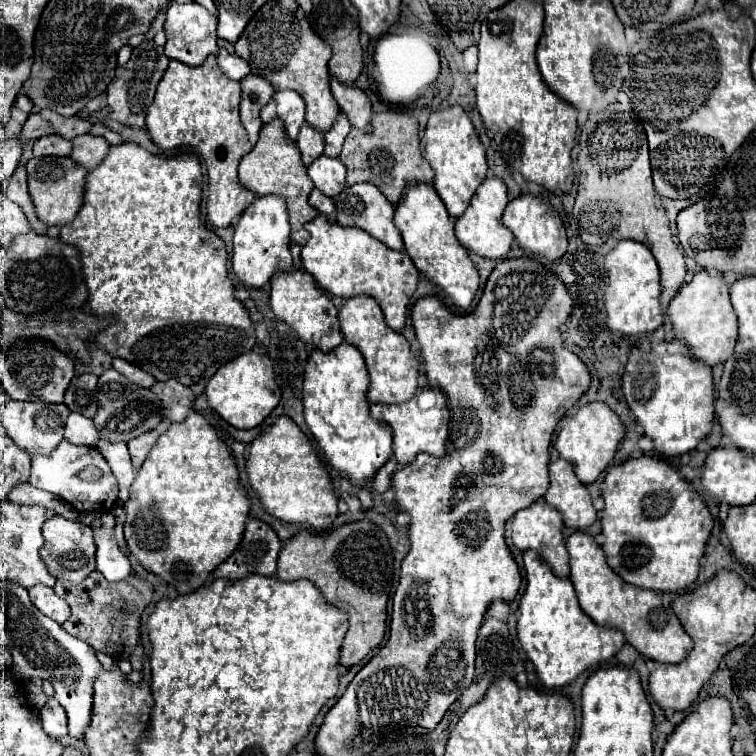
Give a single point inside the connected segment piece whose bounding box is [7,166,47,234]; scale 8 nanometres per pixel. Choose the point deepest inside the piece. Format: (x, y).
(17, 191)

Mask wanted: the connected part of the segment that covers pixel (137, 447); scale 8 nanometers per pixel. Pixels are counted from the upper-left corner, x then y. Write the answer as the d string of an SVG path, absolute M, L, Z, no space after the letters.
M151 430L151 432L145 432L137 438L133 438L127 446L129 446L129 454L131 454L131 462L135 468L141 468L141 464L145 462L149 450L153 448L153 444L157 442L159 438L159 432L157 430Z

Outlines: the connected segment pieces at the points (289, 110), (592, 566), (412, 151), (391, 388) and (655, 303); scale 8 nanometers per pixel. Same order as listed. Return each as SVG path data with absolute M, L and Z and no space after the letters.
M295 90L275 92L271 102L267 102L267 106L263 106L263 110L261 110L263 122L269 122L273 118L281 118L287 126L291 140L295 140L301 124L305 122L305 102L303 102L303 98Z
M575 530L569 538L567 538L567 550L569 550L569 564L571 564L571 582L575 586L579 604L583 608L583 612L587 612L587 616L591 616L599 626L609 626L609 628L619 628L625 634L625 640L629 644L633 644L643 656L663 662L663 664L677 664L681 660L687 658L687 654L693 648L693 640L691 636L687 636L683 624L679 622L679 618L675 616L675 612L671 608L663 606L661 594L655 590L639 590L639 586L633 584L625 584L609 566L607 566L607 558L603 554L601 544L597 544L597 540L593 536L589 536L587 532L579 532Z
M379 112L373 114L373 130L363 132L353 128L343 144L341 162L347 166L347 184L373 182L391 204L397 204L405 188L415 182L433 182L433 170L419 150L419 122L413 114L403 112Z
M353 296L339 310L341 330L347 342L355 344L365 356L365 364L371 376L367 398L371 404L401 404L415 396L419 388L419 356L411 350L403 334L391 330L385 324L381 306L371 296Z
M621 240L607 256L605 270L609 274L609 286L605 288L605 312L611 332L623 336L643 336L657 330L663 324L663 310L659 304L661 284L659 266L647 246L635 240Z

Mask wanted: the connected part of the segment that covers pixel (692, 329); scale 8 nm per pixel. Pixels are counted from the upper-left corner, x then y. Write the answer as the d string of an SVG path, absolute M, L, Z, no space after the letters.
M697 270L693 274L693 280L679 288L669 304L667 314L673 322L675 336L687 344L689 352L695 358L701 358L709 366L715 366L719 362L725 362L733 354L737 342L737 318L729 302L729 286L723 274Z

